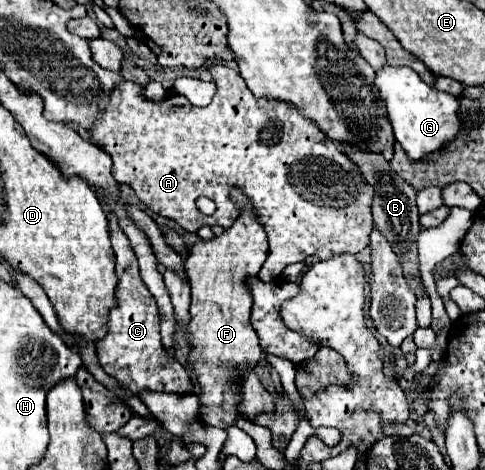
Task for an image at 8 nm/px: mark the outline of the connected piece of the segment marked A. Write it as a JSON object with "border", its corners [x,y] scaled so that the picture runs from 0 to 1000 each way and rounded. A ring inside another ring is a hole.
{"border":[[[441,134],[441,138],[429,143],[429,151],[433,151],[433,160],[437,160],[437,168],[441,168],[441,177],[445,177],[445,185],[449,185],[449,194],[445,194],[437,219],[425,223],[425,228],[400,228],[400,223],[392,223],[388,211],[375,206],[375,202],[346,202],[342,211],[313,219],[313,215],[289,206],[293,185],[285,185],[285,177],[272,177],[272,172],[260,172],[260,177],[252,177],[252,181],[243,181],[243,185],[235,189],[231,211],[227,211],[227,219],[219,223],[214,249],[194,266],[194,274],[181,274],[181,283],[194,291],[194,300],[202,304],[202,313],[227,326],[227,334],[231,334],[231,372],[235,372],[235,381],[239,381],[243,389],[264,389],[264,394],[280,406],[285,423],[289,423],[293,432],[301,432],[318,453],[326,453],[326,457],[334,457],[334,462],[346,462],[346,466],[359,466],[359,470],[363,470],[375,487],[384,487],[384,491],[408,491],[416,479],[454,479],[454,483],[462,483],[462,487],[474,483],[478,470],[482,470],[482,428],[466,415],[466,406],[470,406],[474,394],[499,398],[503,411],[507,411],[511,419],[520,419],[520,432],[524,432],[524,445],[528,445],[528,453],[532,453],[532,466],[536,466],[536,474],[544,479],[544,487],[548,487],[548,496],[553,496],[553,513],[557,513],[553,551],[548,551],[548,560],[540,564],[540,572],[536,572],[536,581],[532,581],[532,589],[536,589],[540,598],[565,598],[565,594],[573,594],[577,581],[586,577],[586,568],[594,568],[598,560],[627,555],[627,551],[639,547],[639,543],[652,543],[652,547],[660,547],[660,551],[676,551],[676,547],[685,547],[685,543],[693,543],[693,538],[738,538],[738,534],[746,534],[746,530],[759,521],[759,513],[763,513],[759,500],[763,500],[763,491],[767,491],[767,483],[771,483],[771,474],[767,474],[767,453],[763,453],[763,436],[767,436],[767,415],[771,415],[771,406],[767,406],[767,398],[746,381],[746,368],[738,364],[738,355],[701,321],[701,313],[697,313],[689,300],[672,296],[672,287],[664,287],[664,279],[656,279],[656,266],[652,266],[643,253],[631,253],[631,249],[614,236],[614,228],[606,228],[606,219],[577,219],[577,215],[569,215],[569,211],[528,211],[528,206],[520,202],[520,194],[507,185],[503,168],[491,160],[491,151],[478,147],[478,143],[470,143],[466,134]],[[412,415],[425,415],[425,419],[433,419],[433,423],[445,432],[445,453],[441,453],[441,457],[416,457],[416,453],[408,449],[404,423],[408,423]]]}

